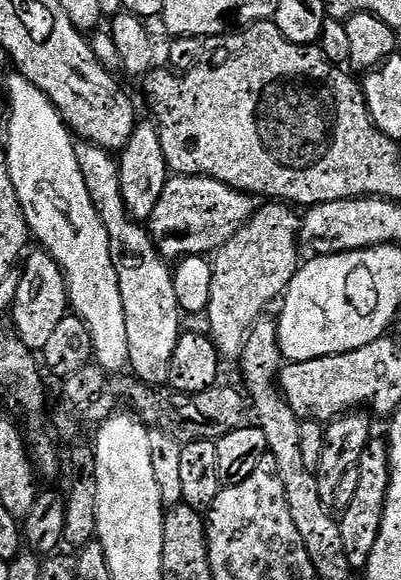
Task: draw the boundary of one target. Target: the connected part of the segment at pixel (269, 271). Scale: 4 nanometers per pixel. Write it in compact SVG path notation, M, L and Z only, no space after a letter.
M271 200L268 202L271 202L268 206L260 205L258 209L256 209L255 213L252 214L251 218L244 224L244 226L242 226L241 229L239 229L219 251L217 251L213 258L214 274L212 276L211 297L206 300L205 317L207 316L207 322L211 325L211 330L209 329L210 337L213 339L215 345L219 347L219 353L224 359L233 358L233 360L235 360L240 357L243 350L244 339L247 337L248 331L251 330L253 325L255 325L256 319L258 319L260 315L266 311L263 309L266 308L267 302L273 301L275 297L278 299L280 295L286 291L287 285L291 283L293 276L297 271L299 271L301 265L301 257L299 258L299 246L295 243L295 237L298 239L301 234L300 215L297 216L290 210L289 207L282 206L282 204L279 203L282 201Z

